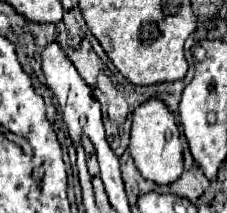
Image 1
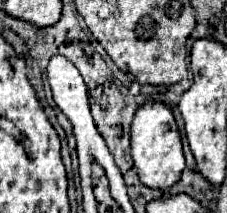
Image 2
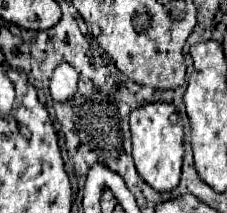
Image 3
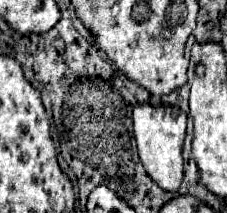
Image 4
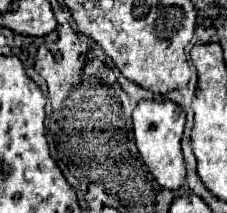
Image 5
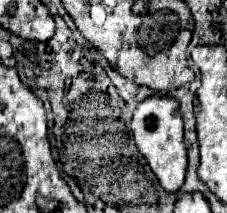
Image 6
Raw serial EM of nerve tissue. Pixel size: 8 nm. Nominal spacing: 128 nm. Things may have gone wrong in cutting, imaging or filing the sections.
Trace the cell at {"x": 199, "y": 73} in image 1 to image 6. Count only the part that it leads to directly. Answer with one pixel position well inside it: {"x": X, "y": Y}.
{"x": 226, "y": 159}

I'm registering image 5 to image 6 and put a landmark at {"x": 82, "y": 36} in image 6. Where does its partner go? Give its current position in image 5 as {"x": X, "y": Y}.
{"x": 82, "y": 36}

